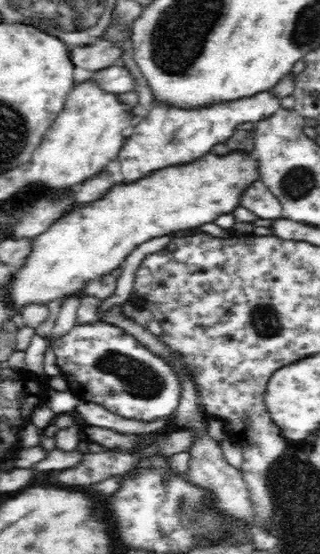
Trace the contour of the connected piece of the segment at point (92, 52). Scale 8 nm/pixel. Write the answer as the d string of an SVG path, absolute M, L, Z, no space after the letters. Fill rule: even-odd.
M99 39L90 45L70 48L70 59L75 67L86 68L94 73L109 68L123 56L121 45L108 39Z

